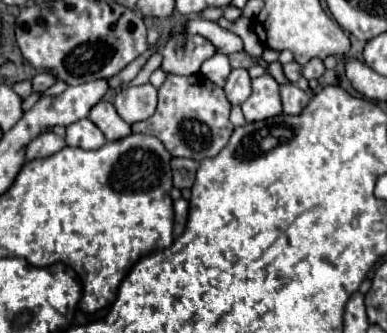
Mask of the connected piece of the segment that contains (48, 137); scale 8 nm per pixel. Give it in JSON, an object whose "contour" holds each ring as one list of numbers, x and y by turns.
{"contour":[[42,132,38,134,28,146,26,146,26,160,36,160,36,158,46,158,52,156,54,152,62,150,66,146,64,138,54,134,54,132]]}

